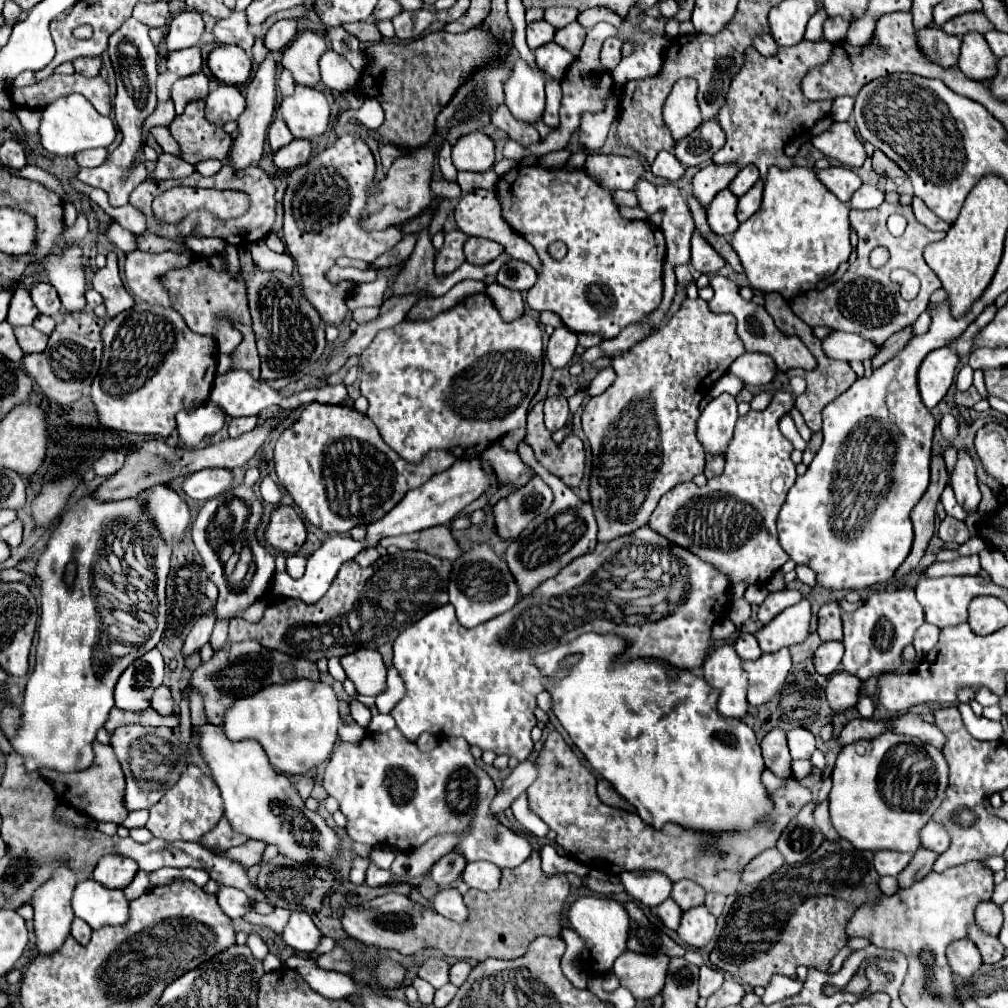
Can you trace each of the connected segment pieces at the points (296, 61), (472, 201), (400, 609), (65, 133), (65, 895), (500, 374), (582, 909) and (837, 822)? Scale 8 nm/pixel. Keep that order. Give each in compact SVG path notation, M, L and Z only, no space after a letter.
M304 31L284 51L282 65L292 73L296 83L314 87L320 81L318 61L324 55L324 51L328 51L326 41L318 33Z
M474 189L472 193L462 195L460 201L458 201L458 205L456 205L456 223L458 223L458 227L466 235L478 235L478 237L494 239L494 241L498 241L498 243L504 245L504 249L506 249L508 255L512 255L514 259L522 259L522 261L530 263L534 269L542 271L542 263L540 263L540 257L534 251L534 247L528 241L524 241L516 231L512 231L510 225L504 221L504 217L502 217L502 205L500 205L498 195L494 191Z
M400 551L396 555L386 555L380 557L374 565L362 569L354 561L344 561L336 579L332 581L330 589L326 595L312 605L302 603L300 599L282 599L276 601L274 605L268 605L264 617L260 623L252 625L244 619L232 619L230 631L228 631L228 641L258 641L262 647L270 647L274 651L298 657L298 659L308 659L308 661L318 661L322 657L342 657L348 653L354 653L358 649L376 649L382 657L384 663L392 663L392 643L412 623L416 623L420 617L430 613L436 607L442 607L448 603L448 575L450 575L452 563L446 559L432 557L422 551Z
M68 95L60 97L54 103L46 105L40 125L40 139L46 151L54 155L76 155L80 151L108 147L114 141L114 121L110 117L100 115L84 95Z
M60 867L54 877L50 881L46 881L32 897L32 907L34 907L34 933L36 933L36 949L40 955L52 955L54 951L58 951L66 937L70 935L70 923L74 919L74 911L70 907L70 899L72 899L72 891L78 883L78 877L66 869Z
M478 293L478 295L470 295L466 299L462 299L456 307L436 315L430 321L402 321L400 325L392 327L392 329L384 329L380 331L374 341L362 351L360 355L360 367L362 367L362 375L360 375L360 391L362 395L368 399L370 407L368 407L368 417L374 421L374 425L378 427L382 439L408 463L418 463L422 461L430 451L450 451L452 455L456 455L458 459L476 459L480 457L492 443L496 443L498 439L502 439L506 433L518 429L518 427L526 427L526 415L528 415L528 405L538 389L540 377L542 377L542 363L544 363L544 351L542 351L542 331L538 327L538 321L534 317L522 315L520 319L512 321L512 323L504 323L492 303L492 299L486 293Z
M598 895L580 897L568 907L568 925L584 941L584 955L590 957L590 965L596 969L596 973L608 973L612 969L612 963L628 949L626 947L630 929L628 911L624 909L622 903L618 903L612 897L598 897Z
M884 733L870 741L854 741L838 753L832 771L832 791L828 797L830 823L856 849L914 853L922 843L942 855L950 845L950 837L930 817L942 803L946 787L948 763L936 747L894 733Z

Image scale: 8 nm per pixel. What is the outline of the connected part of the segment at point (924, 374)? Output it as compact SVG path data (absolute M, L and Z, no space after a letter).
M942 347L930 351L918 371L918 385L922 401L928 409L936 407L938 401L946 395L948 387L954 379L954 369L958 363L958 355L954 349Z

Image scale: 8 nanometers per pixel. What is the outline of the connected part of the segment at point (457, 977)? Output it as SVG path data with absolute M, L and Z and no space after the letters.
M466 961L454 963L454 965L450 967L450 981L452 981L456 987L460 987L460 985L466 981L466 977L470 975L470 971L472 971L470 963L466 963Z

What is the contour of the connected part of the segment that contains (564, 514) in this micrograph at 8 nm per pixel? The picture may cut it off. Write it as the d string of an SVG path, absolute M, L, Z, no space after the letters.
M520 441L518 453L522 461L534 467L534 471L548 483L548 487L554 491L554 503L552 507L538 515L522 533L518 539L514 539L506 549L506 561L508 567L522 591L522 595L528 595L532 589L536 589L542 581L554 577L562 567L566 567L572 559L586 555L588 551L594 551L596 547L596 517L592 503L584 503L572 489L568 489L558 477L550 475L542 465L538 465L530 453L530 449Z

